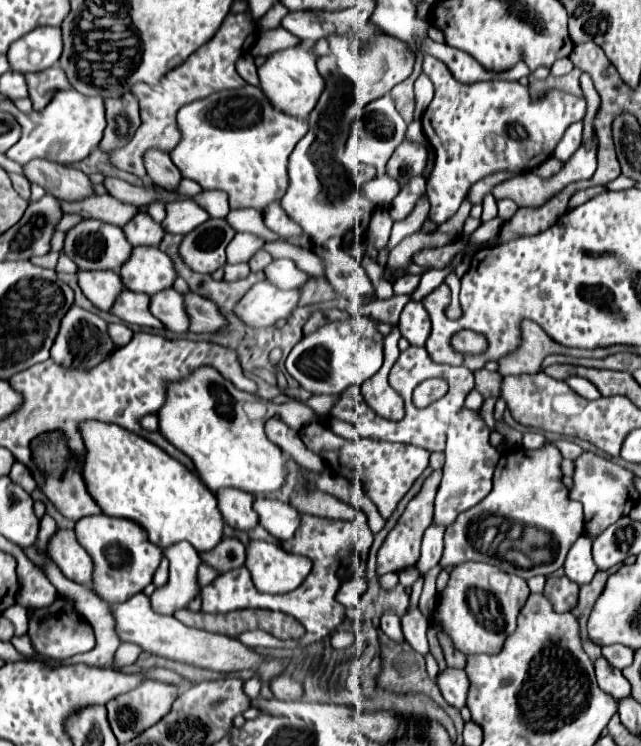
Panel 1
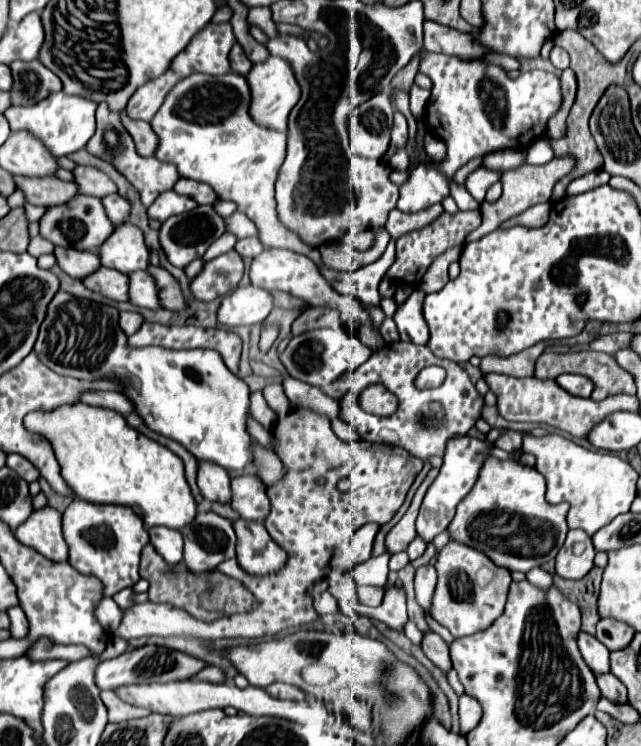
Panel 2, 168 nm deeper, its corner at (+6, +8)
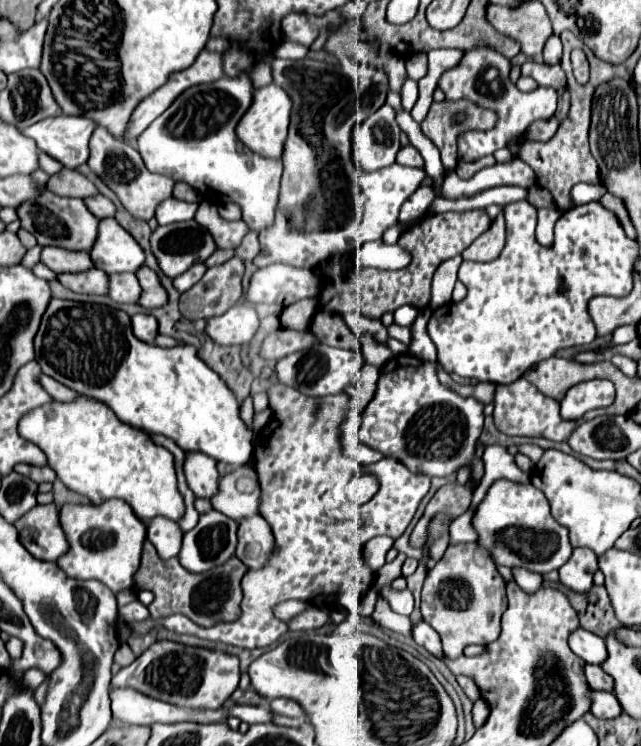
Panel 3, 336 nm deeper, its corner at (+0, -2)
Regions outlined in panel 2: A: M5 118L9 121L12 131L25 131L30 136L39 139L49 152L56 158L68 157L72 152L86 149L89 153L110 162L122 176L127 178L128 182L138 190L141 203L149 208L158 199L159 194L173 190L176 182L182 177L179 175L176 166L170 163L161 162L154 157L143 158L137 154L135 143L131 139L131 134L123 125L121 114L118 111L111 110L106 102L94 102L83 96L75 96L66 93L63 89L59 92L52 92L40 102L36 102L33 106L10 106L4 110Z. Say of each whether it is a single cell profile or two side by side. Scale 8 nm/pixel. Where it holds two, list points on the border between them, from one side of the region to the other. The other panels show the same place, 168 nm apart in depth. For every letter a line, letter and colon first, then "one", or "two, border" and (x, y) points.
A: two, border (98, 103), (95, 110), (95, 130), (86, 142), (86, 148)

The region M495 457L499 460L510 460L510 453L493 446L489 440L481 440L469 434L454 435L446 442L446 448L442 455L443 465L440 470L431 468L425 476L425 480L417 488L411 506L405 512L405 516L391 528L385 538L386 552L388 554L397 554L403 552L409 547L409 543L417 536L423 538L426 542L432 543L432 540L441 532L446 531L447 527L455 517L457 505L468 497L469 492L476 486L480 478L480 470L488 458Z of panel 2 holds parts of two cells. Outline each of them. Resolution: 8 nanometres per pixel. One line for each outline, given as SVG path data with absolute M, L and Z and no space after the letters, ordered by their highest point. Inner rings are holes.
M469 434L454 435L446 442L446 448L442 455L443 465L441 466L438 476L426 490L425 497L421 503L419 514L416 520L416 532L419 537L426 542L432 543L432 540L441 532L446 531L447 527L455 517L457 505L468 497L469 492L476 486L480 478L480 470L488 458L495 457L499 460L510 460L510 453L493 446L489 440L481 440Z
M431 468L429 473L425 476L425 480L421 482L421 485L417 488L415 496L411 506L405 512L405 516L391 528L391 531L387 533L385 538L386 552L388 554L397 554L397 552L403 552L409 547L409 543L413 541L417 536L416 532L416 520L419 514L423 497L425 497L426 490L434 482L434 478L438 476L439 470L437 468Z

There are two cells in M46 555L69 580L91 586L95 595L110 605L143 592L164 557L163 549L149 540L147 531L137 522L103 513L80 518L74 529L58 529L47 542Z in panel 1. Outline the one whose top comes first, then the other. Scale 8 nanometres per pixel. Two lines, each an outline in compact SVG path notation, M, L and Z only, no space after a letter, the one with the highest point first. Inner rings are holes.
M106 514L85 516L74 527L77 542L90 554L93 562L92 590L110 605L125 602L143 592L153 581L157 567L164 557L163 549L149 540L147 531L128 518Z
M58 529L47 542L46 555L72 582L92 585L93 562L77 542L74 529Z

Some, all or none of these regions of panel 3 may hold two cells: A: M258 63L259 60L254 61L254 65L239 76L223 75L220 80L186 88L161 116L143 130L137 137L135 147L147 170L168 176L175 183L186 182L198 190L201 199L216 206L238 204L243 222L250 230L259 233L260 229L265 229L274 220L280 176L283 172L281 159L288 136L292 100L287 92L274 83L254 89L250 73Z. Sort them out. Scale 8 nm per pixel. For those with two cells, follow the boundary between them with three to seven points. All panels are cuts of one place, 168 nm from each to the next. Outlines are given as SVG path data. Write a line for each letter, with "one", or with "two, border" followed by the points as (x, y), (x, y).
A: two, border (254, 89), (251, 103), (236, 123), (235, 135), (252, 151), (267, 158), (280, 160)

